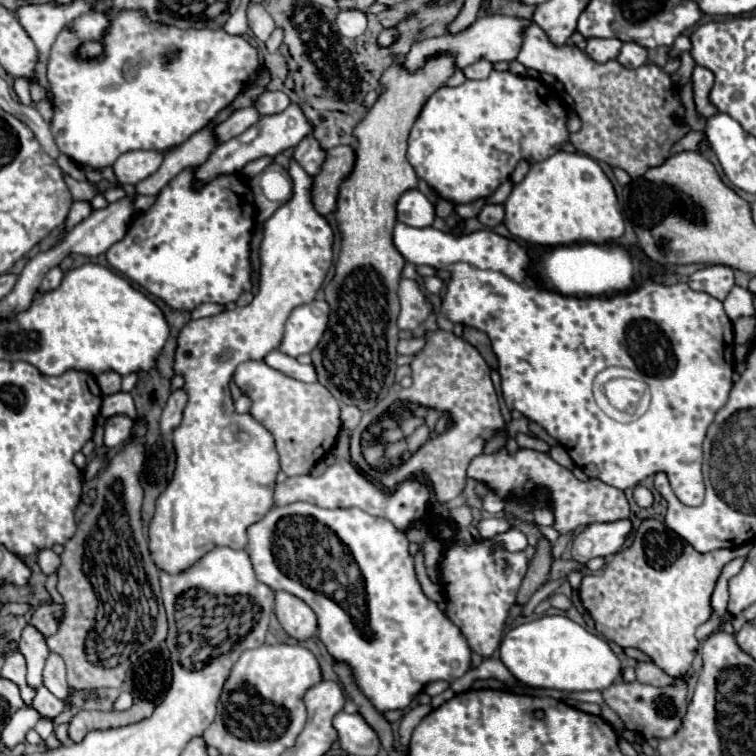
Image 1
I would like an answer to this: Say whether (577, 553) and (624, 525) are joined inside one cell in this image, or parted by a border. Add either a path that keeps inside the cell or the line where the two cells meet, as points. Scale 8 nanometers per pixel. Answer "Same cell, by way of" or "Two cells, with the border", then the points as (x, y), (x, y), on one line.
Same cell, by way of (587, 535), (611, 530)

